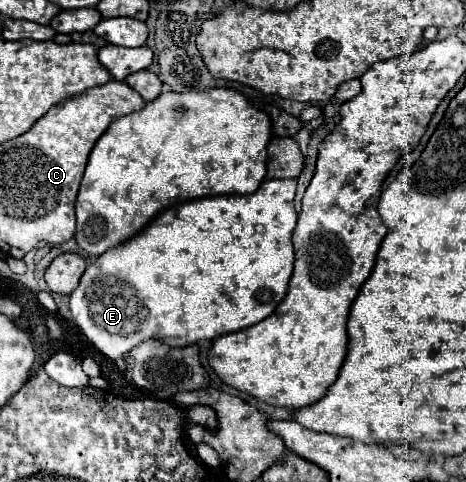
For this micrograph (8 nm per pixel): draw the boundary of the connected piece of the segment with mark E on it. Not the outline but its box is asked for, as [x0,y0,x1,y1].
[69,180,297,360]

